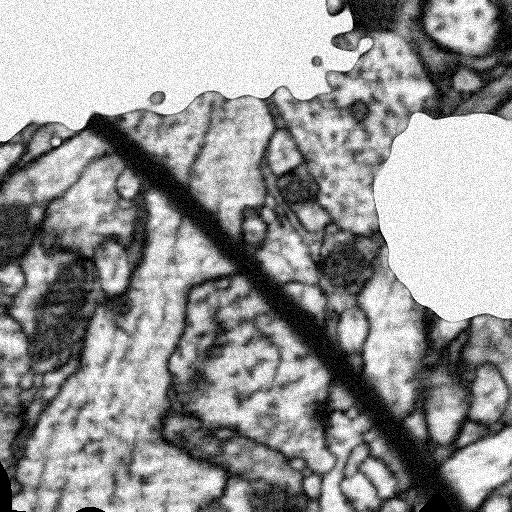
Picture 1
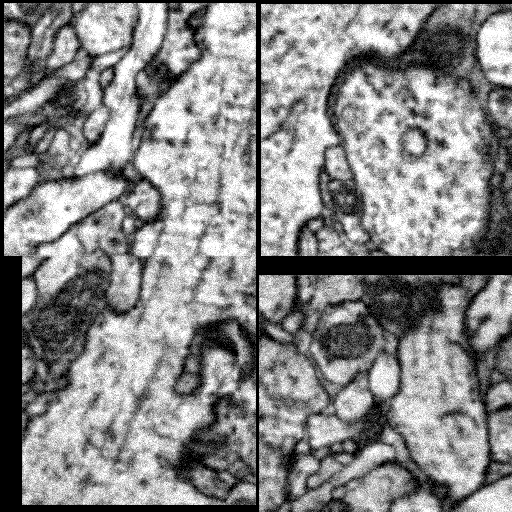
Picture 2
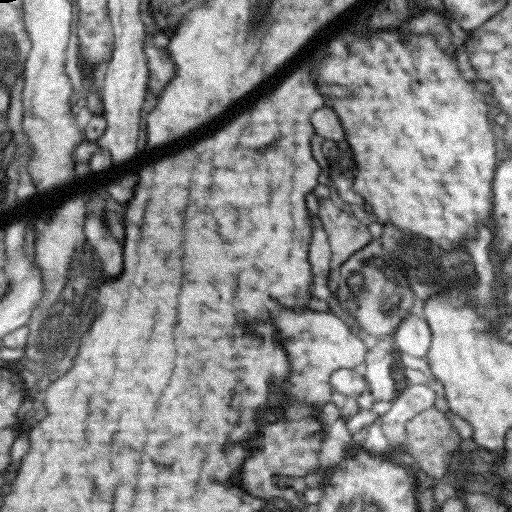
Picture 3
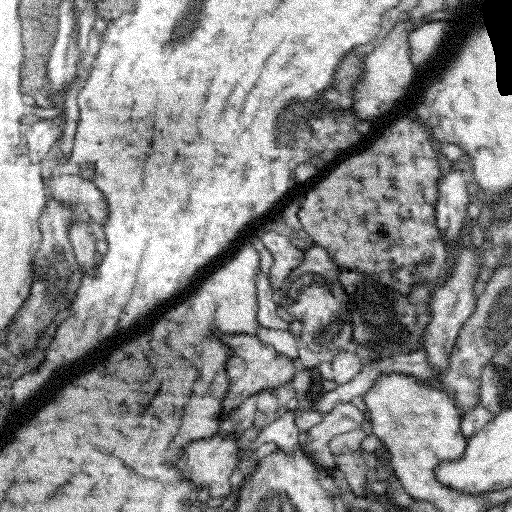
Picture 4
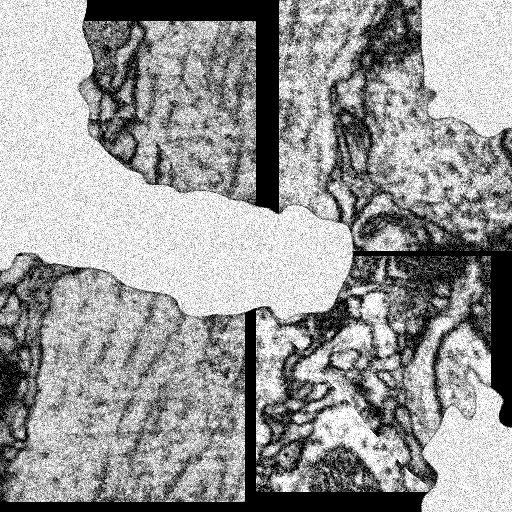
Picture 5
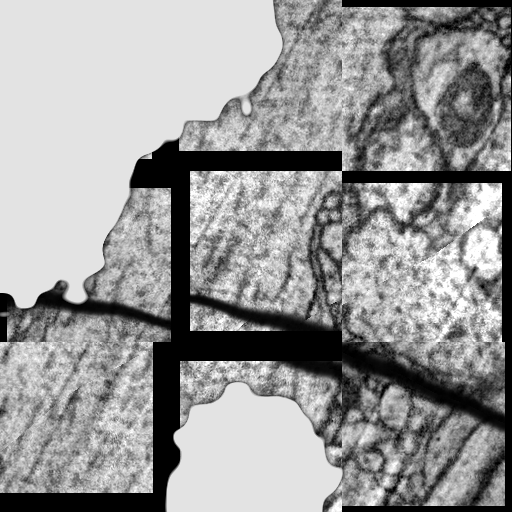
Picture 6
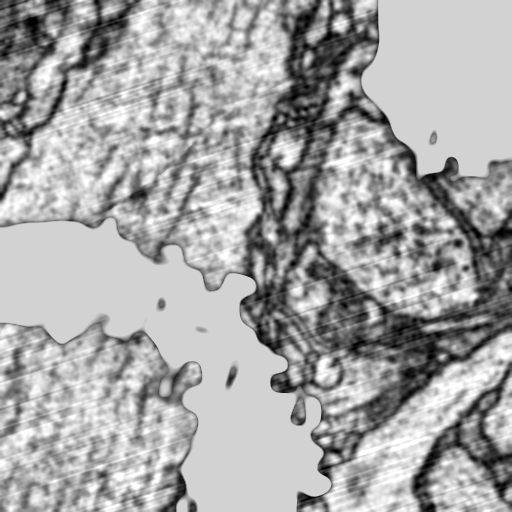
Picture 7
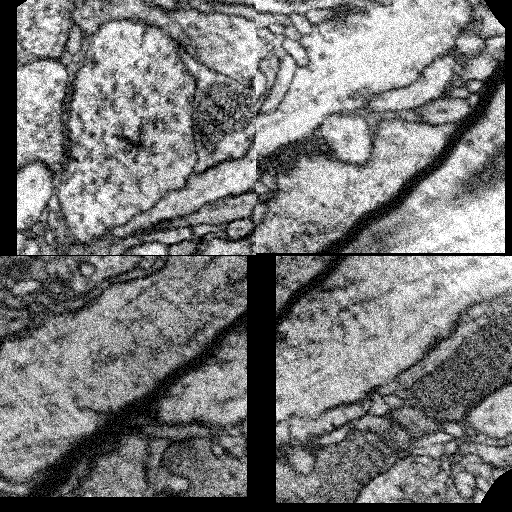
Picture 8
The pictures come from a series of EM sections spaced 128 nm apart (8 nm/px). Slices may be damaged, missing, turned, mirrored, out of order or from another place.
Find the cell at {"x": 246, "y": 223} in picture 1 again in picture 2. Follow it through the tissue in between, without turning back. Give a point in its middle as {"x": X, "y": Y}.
{"x": 308, "y": 244}

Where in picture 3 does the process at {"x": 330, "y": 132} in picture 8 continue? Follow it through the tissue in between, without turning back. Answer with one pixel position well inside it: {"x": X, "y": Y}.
{"x": 345, "y": 381}

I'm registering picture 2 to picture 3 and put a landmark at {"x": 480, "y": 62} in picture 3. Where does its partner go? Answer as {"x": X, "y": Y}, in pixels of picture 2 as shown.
{"x": 499, "y": 121}

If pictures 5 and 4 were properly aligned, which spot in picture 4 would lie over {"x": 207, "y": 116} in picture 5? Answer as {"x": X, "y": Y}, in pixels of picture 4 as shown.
{"x": 175, "y": 164}

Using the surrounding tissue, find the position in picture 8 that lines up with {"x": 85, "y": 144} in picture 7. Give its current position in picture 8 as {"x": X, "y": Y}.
{"x": 210, "y": 378}

